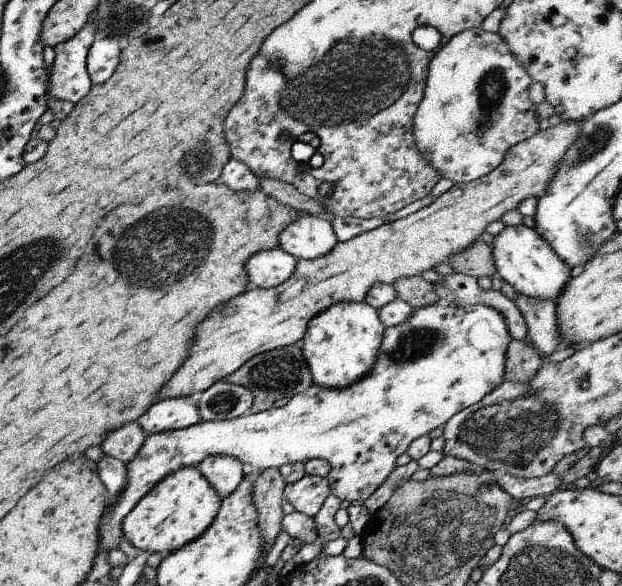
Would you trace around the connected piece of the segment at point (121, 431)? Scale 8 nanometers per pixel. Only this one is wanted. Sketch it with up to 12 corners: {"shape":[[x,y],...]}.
{"shape":[[139,424],[109,431],[99,447],[124,464],[142,444]]}

